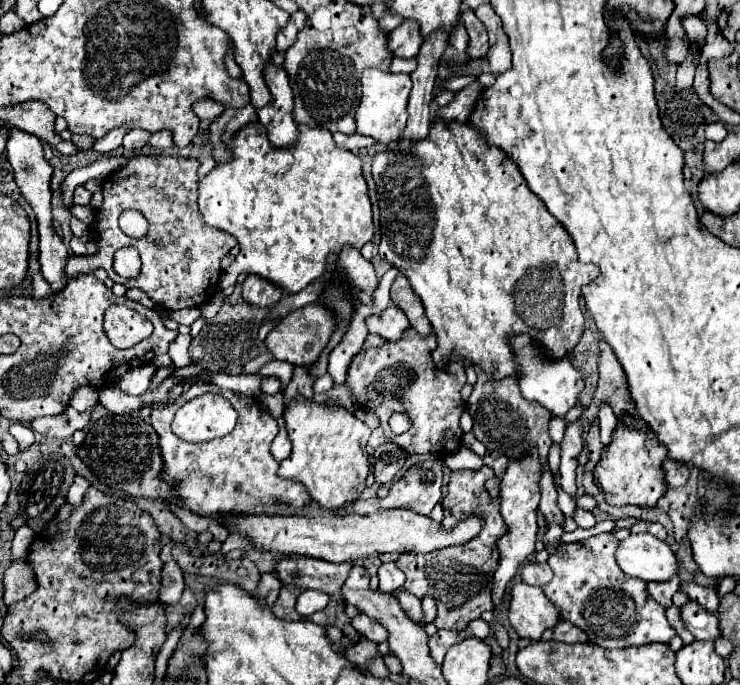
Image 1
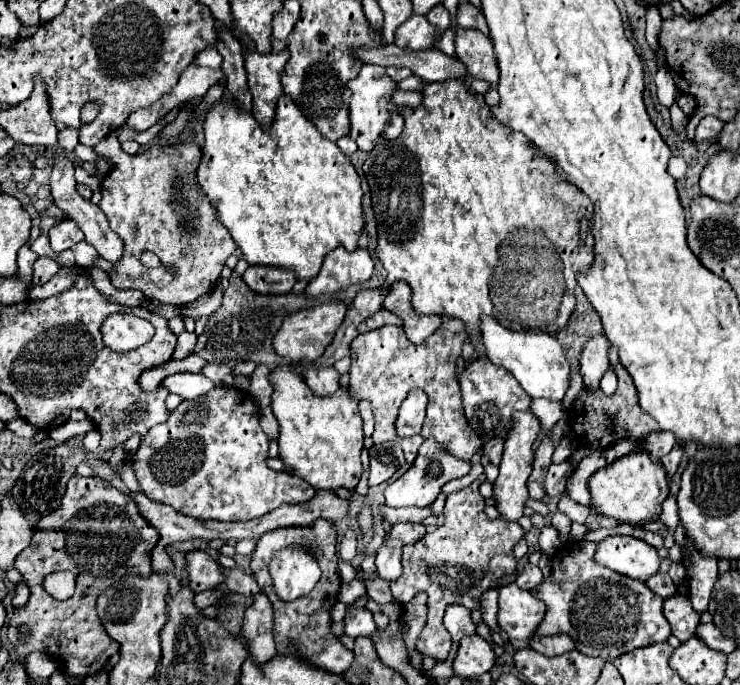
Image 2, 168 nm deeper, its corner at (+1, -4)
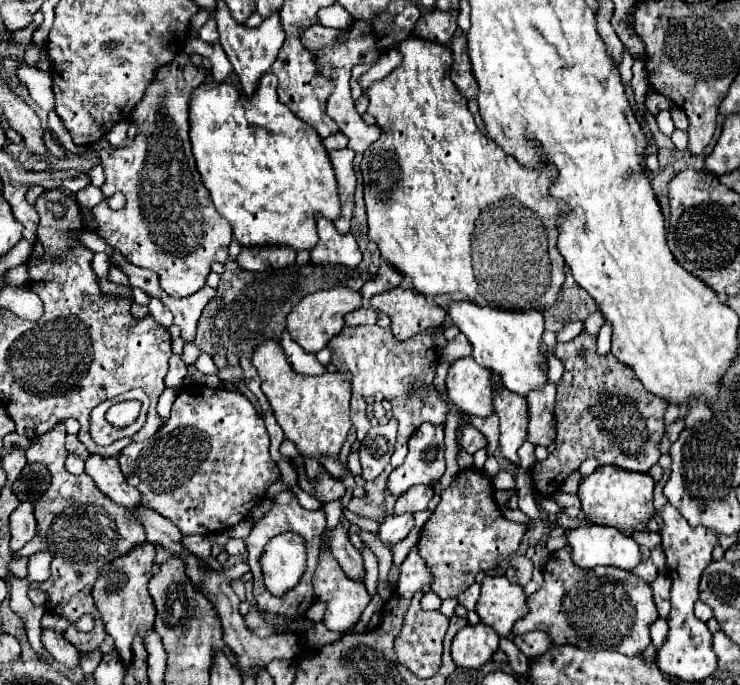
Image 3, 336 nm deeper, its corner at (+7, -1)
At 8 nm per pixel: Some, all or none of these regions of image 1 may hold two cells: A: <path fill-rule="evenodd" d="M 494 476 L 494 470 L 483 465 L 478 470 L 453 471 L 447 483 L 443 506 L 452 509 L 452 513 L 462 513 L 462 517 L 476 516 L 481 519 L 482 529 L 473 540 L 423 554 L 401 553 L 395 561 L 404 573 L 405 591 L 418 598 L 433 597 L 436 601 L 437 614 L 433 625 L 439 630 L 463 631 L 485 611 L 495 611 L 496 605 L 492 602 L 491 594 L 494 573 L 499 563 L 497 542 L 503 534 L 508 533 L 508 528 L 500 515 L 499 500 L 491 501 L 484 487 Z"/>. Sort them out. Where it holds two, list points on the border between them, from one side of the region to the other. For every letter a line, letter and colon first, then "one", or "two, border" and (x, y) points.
A: one

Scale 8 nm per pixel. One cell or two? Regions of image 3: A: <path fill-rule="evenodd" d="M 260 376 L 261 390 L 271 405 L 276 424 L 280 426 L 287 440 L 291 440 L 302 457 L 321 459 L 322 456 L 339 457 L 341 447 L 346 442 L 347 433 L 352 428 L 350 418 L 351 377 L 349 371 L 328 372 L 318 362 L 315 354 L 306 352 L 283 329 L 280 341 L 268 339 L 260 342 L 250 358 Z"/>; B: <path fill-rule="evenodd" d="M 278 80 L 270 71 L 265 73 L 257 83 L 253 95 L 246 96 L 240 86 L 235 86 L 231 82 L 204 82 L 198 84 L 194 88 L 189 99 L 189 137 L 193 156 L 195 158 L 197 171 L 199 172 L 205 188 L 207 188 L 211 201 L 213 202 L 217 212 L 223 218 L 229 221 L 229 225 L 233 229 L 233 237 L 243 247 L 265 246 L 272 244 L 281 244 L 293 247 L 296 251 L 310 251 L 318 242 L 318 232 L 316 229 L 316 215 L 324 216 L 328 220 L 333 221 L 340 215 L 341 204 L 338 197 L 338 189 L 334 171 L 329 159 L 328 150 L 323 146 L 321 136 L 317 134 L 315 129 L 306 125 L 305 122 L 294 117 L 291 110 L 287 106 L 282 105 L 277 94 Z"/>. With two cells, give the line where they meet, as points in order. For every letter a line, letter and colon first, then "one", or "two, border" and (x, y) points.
A: two, border (280, 341), (279, 344), (286, 360), (299, 373), (318, 375), (326, 371)
B: one

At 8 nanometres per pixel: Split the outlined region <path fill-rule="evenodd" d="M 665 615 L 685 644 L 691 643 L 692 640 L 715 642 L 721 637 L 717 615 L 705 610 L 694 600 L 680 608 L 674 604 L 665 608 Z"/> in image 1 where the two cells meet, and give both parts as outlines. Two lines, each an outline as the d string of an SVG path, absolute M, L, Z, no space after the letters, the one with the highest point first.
M691 600L680 607L680 612L686 629L695 640L715 642L721 637L717 615L702 608L698 602Z
M673 604L672 606L665 608L665 615L668 617L668 622L670 622L670 625L674 628L676 634L682 638L683 643L689 644L692 640L695 640L695 637L686 629L679 607L675 607Z

